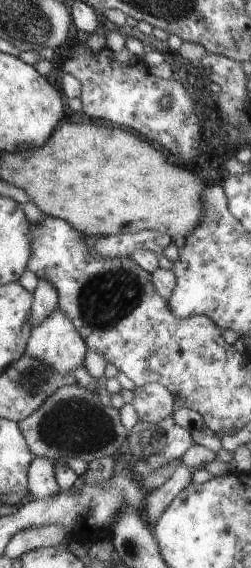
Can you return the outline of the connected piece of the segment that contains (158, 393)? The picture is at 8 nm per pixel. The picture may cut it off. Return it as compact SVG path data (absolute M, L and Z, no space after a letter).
M162 384L139 386L133 390L133 395L131 404L144 423L156 423L171 417L176 408L174 396Z

